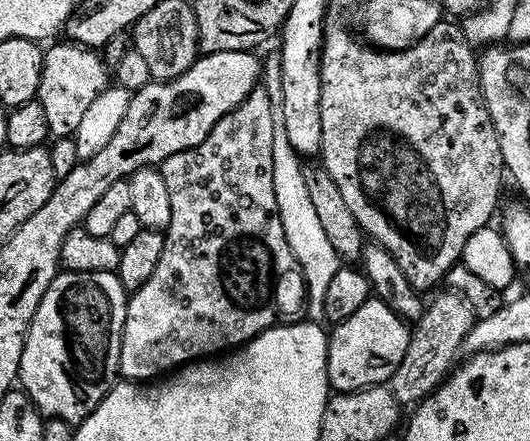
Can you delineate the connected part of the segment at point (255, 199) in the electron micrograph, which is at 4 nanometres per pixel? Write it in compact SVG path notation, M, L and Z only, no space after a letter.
M259 84L254 87L246 99L232 112L228 112L208 132L208 136L200 144L188 148L184 152L176 152L160 163L164 176L164 184L168 187L168 200L172 204L172 220L164 231L164 252L160 252L160 261L152 276L139 290L129 295L126 303L126 319L122 329L120 344L120 364L118 373L123 379L149 383L161 379L171 372L195 361L206 360L211 356L221 355L239 346L251 342L257 334L263 334L271 326L279 325L280 320L294 320L303 313L306 304L306 281L302 275L296 256L292 256L292 248L288 248L288 236L284 236L284 224L280 224L280 212L276 208L276 192L272 188L272 148L274 147L274 128L276 125L276 102L270 99L270 94Z

